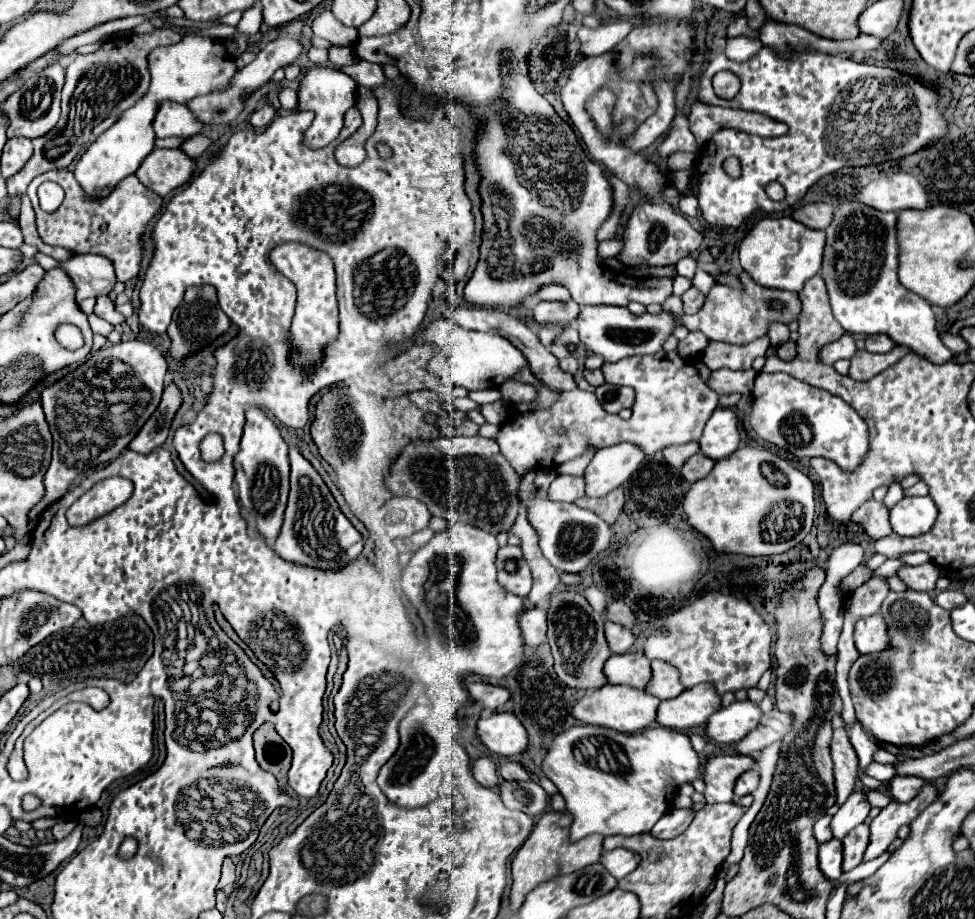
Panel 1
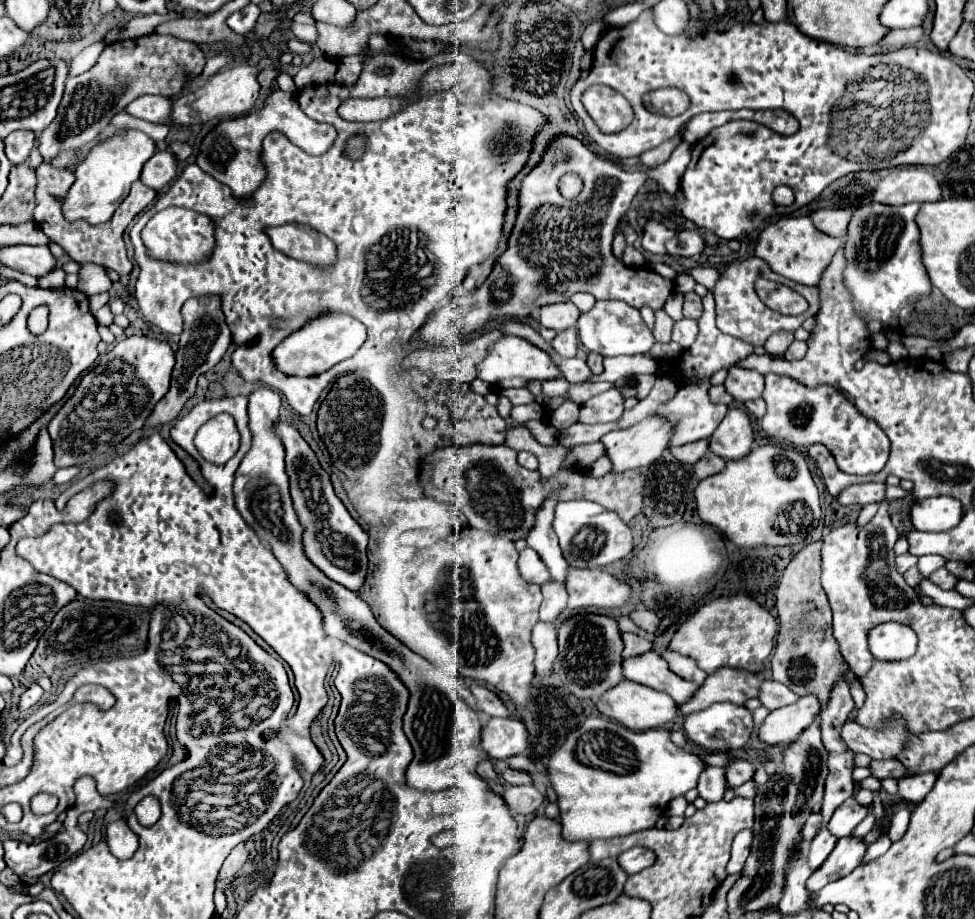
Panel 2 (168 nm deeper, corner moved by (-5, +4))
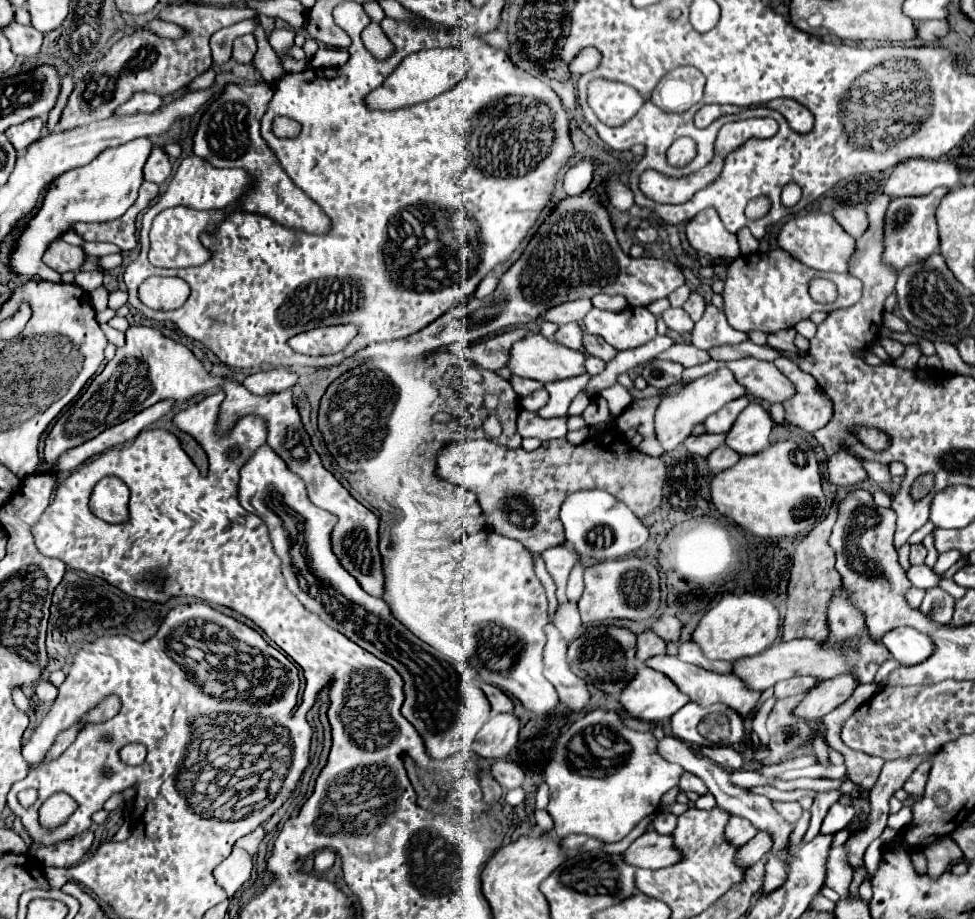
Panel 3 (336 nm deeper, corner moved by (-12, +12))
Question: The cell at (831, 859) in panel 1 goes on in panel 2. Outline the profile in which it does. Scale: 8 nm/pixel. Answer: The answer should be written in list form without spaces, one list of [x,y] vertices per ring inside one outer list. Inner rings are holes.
[[[821,828],[819,834],[811,840],[811,846],[807,850],[807,864],[809,868],[819,868],[819,864],[823,864],[823,860],[827,860],[827,856],[831,854],[831,848],[835,848],[835,836],[831,836],[831,832],[827,828]]]

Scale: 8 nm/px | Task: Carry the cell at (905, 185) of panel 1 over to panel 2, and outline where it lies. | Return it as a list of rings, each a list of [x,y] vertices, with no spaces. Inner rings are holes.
[[[903,168],[879,180],[873,200],[889,206],[903,206],[911,202],[935,202],[941,198],[941,186],[923,168]]]

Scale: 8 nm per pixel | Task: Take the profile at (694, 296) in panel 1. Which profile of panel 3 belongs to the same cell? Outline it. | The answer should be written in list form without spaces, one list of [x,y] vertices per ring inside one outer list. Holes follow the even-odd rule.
[[[692,292],[690,298],[686,300],[686,304],[684,304],[682,308],[688,312],[688,316],[690,316],[694,322],[698,322],[698,320],[702,318],[702,312],[704,312],[704,308],[706,308],[706,302],[704,302],[704,298],[702,298],[698,292]]]

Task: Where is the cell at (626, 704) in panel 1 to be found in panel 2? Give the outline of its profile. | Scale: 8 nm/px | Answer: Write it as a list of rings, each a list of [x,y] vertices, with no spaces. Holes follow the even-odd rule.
[[[621,680],[619,686],[607,690],[599,702],[595,702],[595,708],[599,714],[617,720],[619,724],[631,728],[631,730],[649,730],[659,728],[667,722],[671,722],[677,716],[677,704],[667,696],[665,692],[655,692],[653,688],[647,688],[643,684],[635,684],[631,680]]]

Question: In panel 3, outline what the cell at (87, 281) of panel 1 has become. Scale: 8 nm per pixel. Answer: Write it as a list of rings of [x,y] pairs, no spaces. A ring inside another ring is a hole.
[[[78,272],[74,276],[74,284],[80,286],[84,292],[92,292],[94,288],[102,286],[102,272]]]

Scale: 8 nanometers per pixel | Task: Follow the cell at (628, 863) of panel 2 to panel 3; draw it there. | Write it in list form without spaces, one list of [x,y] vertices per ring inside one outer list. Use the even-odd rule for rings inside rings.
[[[648,830],[642,836],[638,836],[628,850],[622,854],[624,860],[636,868],[668,868],[682,860],[682,852],[672,842],[672,836],[658,834],[656,830]]]

